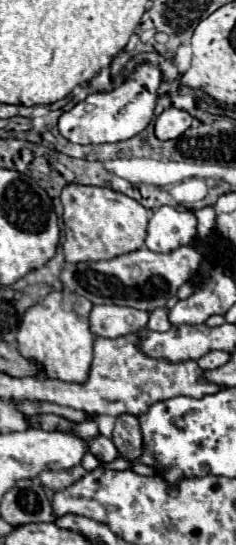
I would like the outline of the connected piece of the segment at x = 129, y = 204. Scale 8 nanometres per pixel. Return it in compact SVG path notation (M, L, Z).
M69 184L61 192L61 202L65 226L63 252L67 262L79 264L111 260L113 256L121 256L125 252L135 252L137 248L143 248L149 212L137 200L109 188Z

